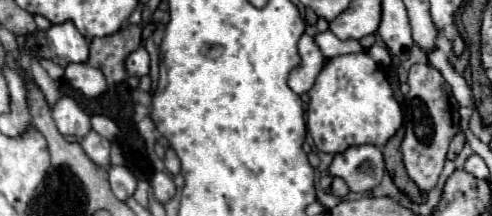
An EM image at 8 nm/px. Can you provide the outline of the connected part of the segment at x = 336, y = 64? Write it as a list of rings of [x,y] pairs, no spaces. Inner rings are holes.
[[[366,53],[330,57],[308,91],[308,97],[306,127],[314,139],[316,149],[324,153],[334,155],[354,143],[384,147],[384,143],[402,127],[404,121],[402,109],[394,99],[384,71]]]

